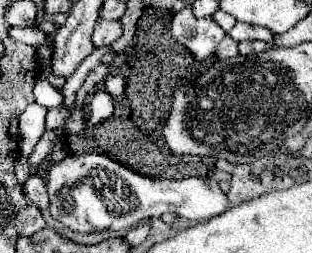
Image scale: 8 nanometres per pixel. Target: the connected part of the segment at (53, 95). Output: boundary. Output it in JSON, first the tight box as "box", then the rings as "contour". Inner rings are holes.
{"box":[34,77,62,109],"contour":[[[38,77],[38,83],[34,87],[34,97],[36,97],[36,103],[46,109],[56,109],[62,105],[62,93],[54,89],[44,77]]]}

